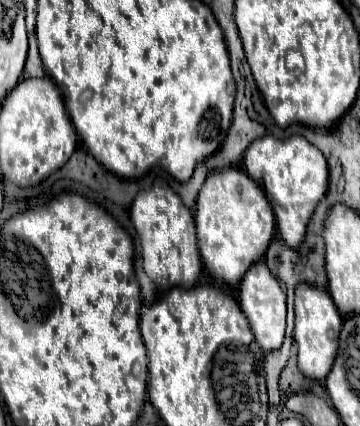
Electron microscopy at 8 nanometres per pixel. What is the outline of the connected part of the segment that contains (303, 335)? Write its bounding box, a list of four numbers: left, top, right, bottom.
[295,284,343,382]

